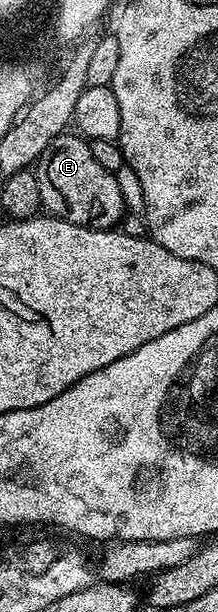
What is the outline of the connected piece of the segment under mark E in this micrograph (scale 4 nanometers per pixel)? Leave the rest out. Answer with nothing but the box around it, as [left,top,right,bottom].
[35,131,127,229]

